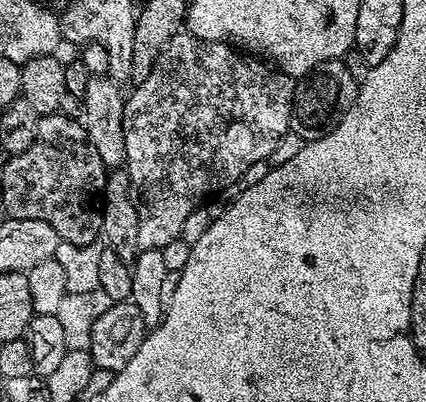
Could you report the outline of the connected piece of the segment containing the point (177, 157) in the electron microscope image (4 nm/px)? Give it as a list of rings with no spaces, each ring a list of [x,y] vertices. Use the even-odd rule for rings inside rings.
[[[181,34],[171,40],[164,47],[162,54],[154,62],[154,70],[146,79],[135,85],[136,89],[124,101],[124,117],[122,118],[122,130],[125,132],[125,161],[129,174],[130,198],[134,208],[138,212],[138,246],[145,248],[164,248],[166,242],[174,242],[180,239],[180,231],[190,218],[190,214],[197,206],[205,203],[213,194],[220,194],[223,188],[228,188],[232,183],[243,181],[246,170],[254,166],[254,162],[267,160],[268,156],[278,146],[278,142],[289,132],[288,123],[292,117],[292,95],[296,89],[296,80],[286,75],[285,72],[269,66],[259,58],[253,58],[243,51],[227,44],[219,44],[216,40],[203,40],[191,34]]]

